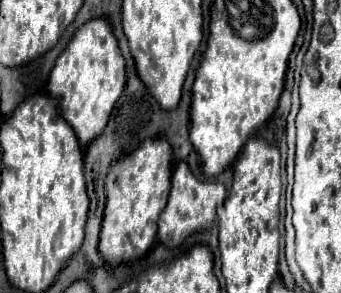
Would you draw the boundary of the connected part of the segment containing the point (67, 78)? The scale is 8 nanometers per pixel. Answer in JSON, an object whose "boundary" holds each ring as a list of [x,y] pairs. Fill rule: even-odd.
{"boundary":[[[94,18],[76,30],[66,50],[58,56],[48,78],[48,94],[60,102],[60,116],[68,118],[68,124],[76,130],[76,138],[80,138],[82,148],[86,148],[92,138],[102,134],[124,86],[124,58],[106,18]]]}

